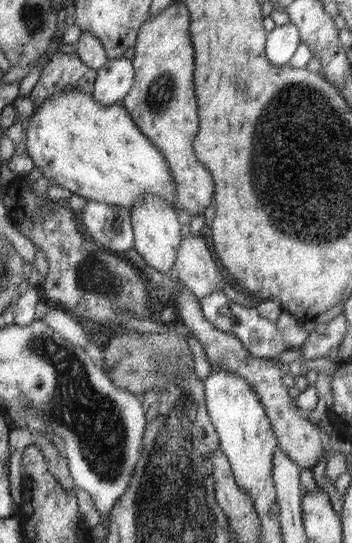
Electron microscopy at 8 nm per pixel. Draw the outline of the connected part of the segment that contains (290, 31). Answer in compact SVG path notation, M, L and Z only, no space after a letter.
M289 22L275 26L266 39L267 57L276 66L287 66L301 41L299 28L295 24Z

